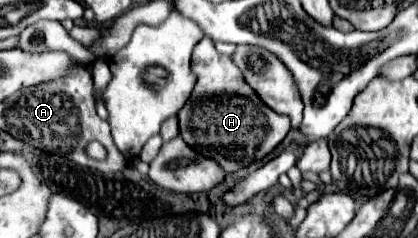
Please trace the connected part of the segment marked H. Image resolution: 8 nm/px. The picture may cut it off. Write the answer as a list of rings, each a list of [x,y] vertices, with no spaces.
[[[204,37],[194,47],[192,71],[196,75],[196,87],[192,99],[178,113],[180,137],[204,157],[218,161],[226,173],[264,159],[288,135],[290,119],[274,113],[260,101],[232,59],[214,49],[212,39]]]

